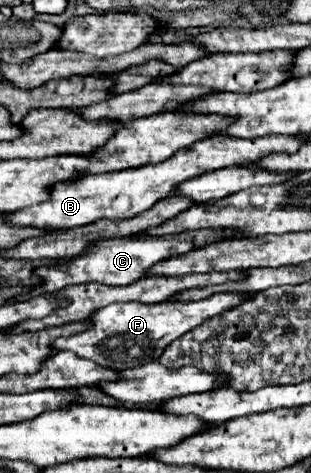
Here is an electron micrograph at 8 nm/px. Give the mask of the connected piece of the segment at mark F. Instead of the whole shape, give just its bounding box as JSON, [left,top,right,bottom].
[54,293,252,369]

